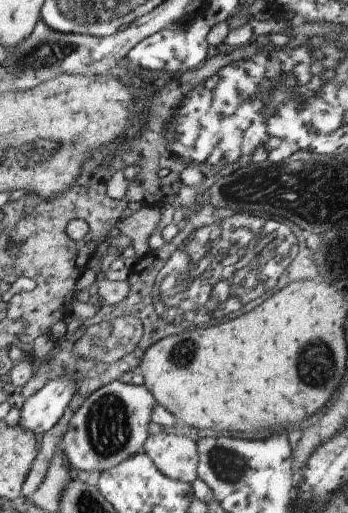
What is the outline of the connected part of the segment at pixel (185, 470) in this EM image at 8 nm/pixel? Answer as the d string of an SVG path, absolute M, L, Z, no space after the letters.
M166 432L149 434L142 446L142 452L166 477L190 485L198 477L197 447L192 438Z

